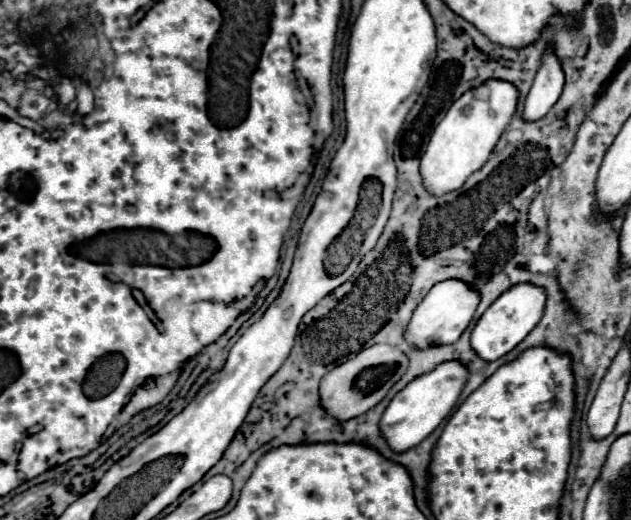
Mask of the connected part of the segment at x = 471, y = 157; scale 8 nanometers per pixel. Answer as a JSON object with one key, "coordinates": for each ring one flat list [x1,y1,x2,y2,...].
{"coordinates":[[489,79,481,87,463,93,451,105,443,121,435,127,427,151,421,157,419,173,423,187,431,195,447,195,449,191,461,189,465,179,469,179,471,173,479,171,487,163,501,133,515,115,517,97,519,93,511,83]]}

